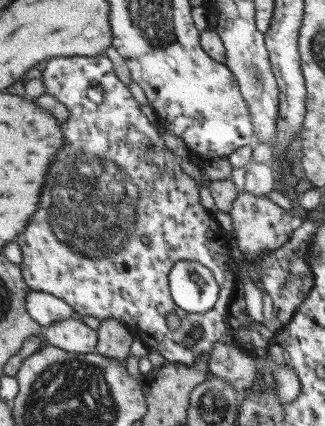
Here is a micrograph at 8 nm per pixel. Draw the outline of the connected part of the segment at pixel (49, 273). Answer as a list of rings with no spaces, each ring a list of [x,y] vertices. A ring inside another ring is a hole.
[[[106,54],[99,56],[53,57],[48,60],[45,70],[42,72],[42,78],[43,82],[45,82],[46,94],[54,96],[56,100],[59,100],[64,106],[67,106],[70,118],[67,122],[61,121],[61,128],[63,128],[63,132],[65,132],[65,138],[63,138],[65,144],[63,144],[63,148],[59,150],[59,154],[57,154],[57,158],[53,160],[53,164],[49,166],[47,184],[45,184],[43,194],[41,194],[39,210],[35,212],[35,218],[31,218],[31,222],[29,222],[29,226],[27,226],[24,234],[21,234],[21,236],[17,238],[17,243],[22,250],[22,262],[20,266],[22,267],[26,283],[33,291],[47,292],[62,298],[67,304],[71,305],[80,316],[93,316],[100,321],[107,320],[107,318],[117,318],[117,320],[121,320],[135,338],[141,339],[147,348],[159,351],[159,354],[163,354],[166,361],[170,361],[174,366],[178,364],[191,366],[197,363],[197,359],[199,359],[203,353],[212,353],[219,338],[227,332],[229,328],[230,308],[237,298],[239,266],[237,262],[235,262],[235,258],[233,258],[233,252],[231,252],[229,232],[223,230],[221,224],[217,222],[215,214],[209,212],[209,210],[201,204],[199,182],[197,182],[195,178],[191,178],[189,174],[183,172],[183,168],[179,166],[180,162],[177,161],[175,152],[169,150],[167,144],[165,144],[165,140],[161,138],[161,129],[155,128],[155,126],[149,122],[149,118],[143,114],[139,102],[133,98],[131,90],[129,90],[125,82],[119,78],[117,72],[115,72],[112,60]],[[182,260],[201,262],[201,264],[209,267],[209,269],[215,273],[215,278],[221,287],[221,294],[219,294],[217,304],[215,304],[208,313],[195,314],[195,312],[183,310],[183,308],[175,302],[171,294],[169,286],[170,272],[175,264]],[[173,313],[179,316],[179,320],[181,321],[181,325],[175,331],[169,330],[169,322],[167,322],[167,316]],[[193,328],[203,328],[203,337],[206,341],[193,343],[193,345],[185,345],[187,338],[193,334]]]

